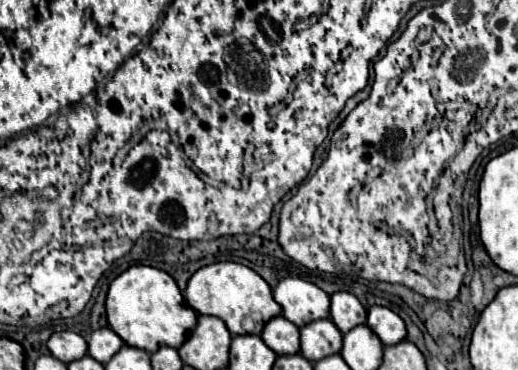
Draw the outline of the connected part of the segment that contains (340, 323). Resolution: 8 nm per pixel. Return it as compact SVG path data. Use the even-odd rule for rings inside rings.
M339 291L331 295L331 321L339 327L341 333L365 323L367 311L359 303L359 299L347 291Z

